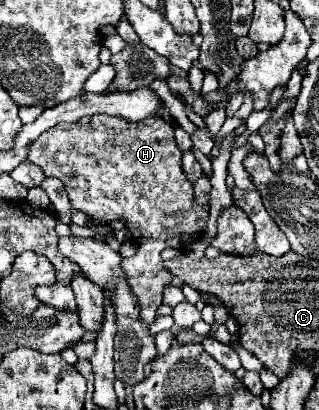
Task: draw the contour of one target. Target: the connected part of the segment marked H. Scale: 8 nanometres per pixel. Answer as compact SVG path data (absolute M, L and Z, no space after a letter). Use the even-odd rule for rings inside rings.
M97 114L89 124L61 123L41 134L41 138L29 146L29 160L37 164L45 176L55 176L65 184L71 206L95 220L121 220L125 222L131 238L137 242L139 250L133 258L123 260L123 270L129 278L129 286L139 298L141 320L151 324L157 318L157 308L161 306L163 288L171 282L169 272L163 266L161 252L179 242L199 240L207 230L209 204L197 204L193 200L193 184L181 170L181 152L175 144L173 128L159 116L141 120L141 124L129 124L127 120L117 120L117 116Z

